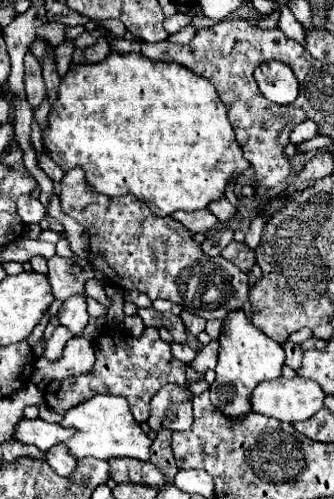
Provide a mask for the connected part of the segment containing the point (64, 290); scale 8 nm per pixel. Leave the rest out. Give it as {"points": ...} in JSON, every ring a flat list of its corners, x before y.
{"points":[[52,257,48,261,48,279,52,285,52,293,56,299,66,301,74,295,84,295,84,283,92,278,103,280,104,273,92,269,90,265,86,269,74,265,70,259,64,257]]}

